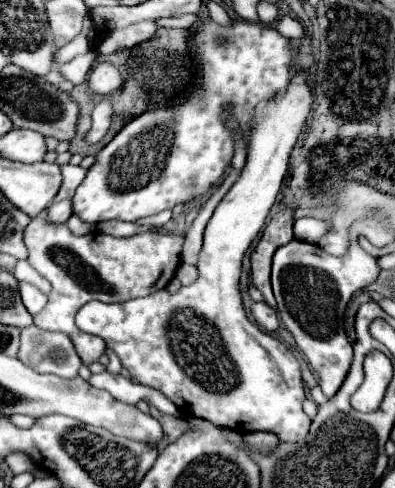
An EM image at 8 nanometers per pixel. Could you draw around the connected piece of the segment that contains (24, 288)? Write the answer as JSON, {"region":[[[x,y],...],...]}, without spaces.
{"region":[[[20,282],[18,291],[20,293],[20,297],[22,297],[24,306],[32,316],[44,309],[44,305],[46,305],[46,301],[48,301],[48,297],[46,297],[46,295],[41,291],[38,291],[34,285]]]}

